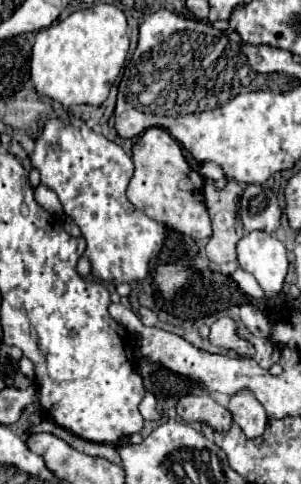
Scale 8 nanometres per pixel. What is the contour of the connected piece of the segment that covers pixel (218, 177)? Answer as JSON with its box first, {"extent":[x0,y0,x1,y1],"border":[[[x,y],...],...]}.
{"extent":[201,162,226,189],"border":[[[208,162],[201,165],[201,174],[211,177],[218,189],[222,189],[225,186],[226,178],[222,169],[213,162]]]}

